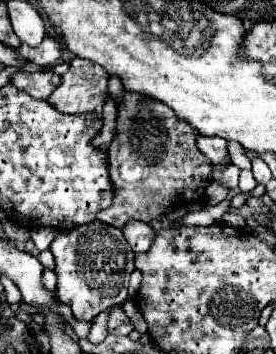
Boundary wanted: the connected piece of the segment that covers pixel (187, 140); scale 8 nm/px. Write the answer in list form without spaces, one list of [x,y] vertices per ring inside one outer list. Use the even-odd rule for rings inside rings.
[[[124,91],[124,101],[118,107],[118,133],[108,149],[110,179],[116,187],[114,203],[102,209],[96,219],[122,229],[130,219],[148,223],[164,215],[172,205],[188,203],[194,197],[204,199],[210,181],[210,159],[196,147],[196,139],[198,131],[176,119],[164,103]],[[124,161],[132,161],[138,171],[136,177],[124,179],[120,175]]]

